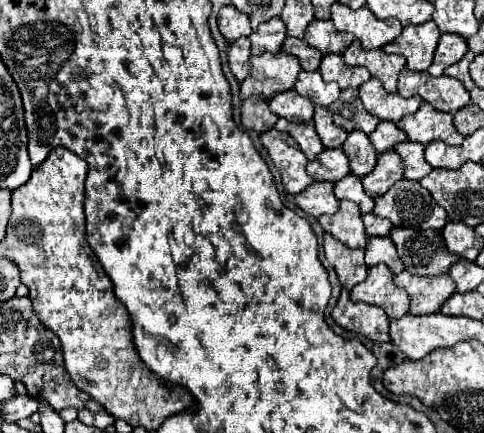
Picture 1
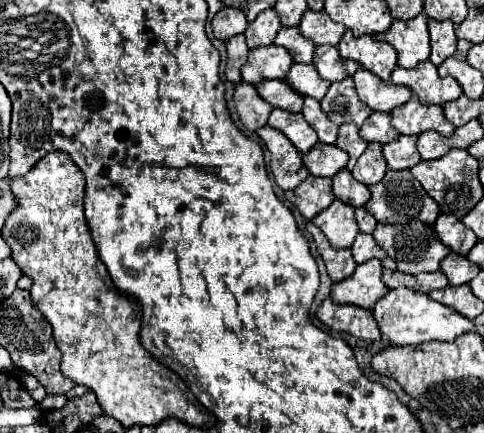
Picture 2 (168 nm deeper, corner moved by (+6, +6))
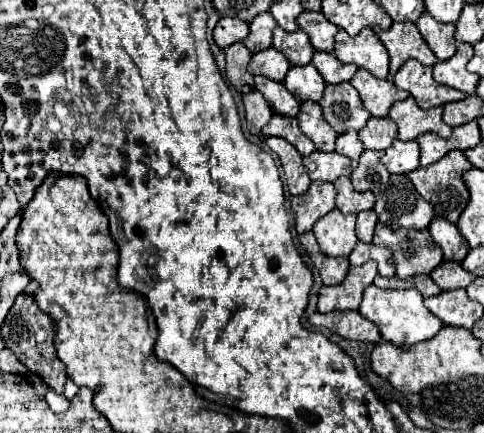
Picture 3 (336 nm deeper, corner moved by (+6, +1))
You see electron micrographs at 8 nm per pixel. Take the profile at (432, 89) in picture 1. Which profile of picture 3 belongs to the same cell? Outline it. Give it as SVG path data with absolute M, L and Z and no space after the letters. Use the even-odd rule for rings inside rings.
M407 60L393 78L395 86L407 90L421 108L433 108L447 102L457 102L467 96L461 90L437 84L431 76L431 70L433 70L431 66L423 66L417 60Z

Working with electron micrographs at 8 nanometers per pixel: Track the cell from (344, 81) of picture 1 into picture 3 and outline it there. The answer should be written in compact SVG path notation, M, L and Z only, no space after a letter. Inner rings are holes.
M315 52L313 66L319 70L327 84L341 84L345 80L351 80L353 74L357 72L357 66L339 62L331 52Z

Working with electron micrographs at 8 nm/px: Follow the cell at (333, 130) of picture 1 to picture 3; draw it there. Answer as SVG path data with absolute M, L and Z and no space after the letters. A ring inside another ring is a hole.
M303 102L301 110L297 114L297 122L301 130L315 142L317 150L333 152L335 150L335 130L329 126L329 122L323 118L321 106L317 102Z

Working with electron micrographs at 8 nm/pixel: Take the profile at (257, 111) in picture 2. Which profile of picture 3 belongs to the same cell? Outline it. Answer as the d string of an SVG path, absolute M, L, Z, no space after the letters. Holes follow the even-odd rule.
M257 90L243 94L243 102L245 102L245 114L247 114L247 128L251 134L259 136L261 128L271 120L273 110L263 98L263 94L259 94Z

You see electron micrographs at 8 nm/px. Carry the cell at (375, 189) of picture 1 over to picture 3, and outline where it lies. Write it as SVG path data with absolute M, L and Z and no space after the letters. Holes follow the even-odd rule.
M365 150L359 158L357 168L351 174L351 182L355 186L355 190L365 192L371 188L379 188L383 184L387 184L389 180L389 172L387 168L381 164L381 152L375 150Z

